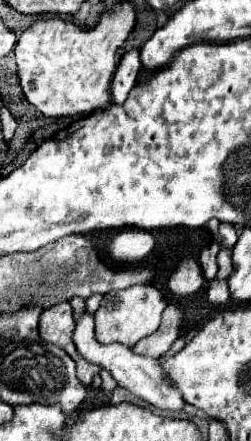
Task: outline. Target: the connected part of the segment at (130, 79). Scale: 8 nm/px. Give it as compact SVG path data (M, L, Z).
M131 50L123 56L123 60L119 62L113 82L111 82L111 102L113 104L123 104L123 100L127 98L127 94L131 92L131 88L137 84L137 76L139 76L141 64L139 64L139 52Z

